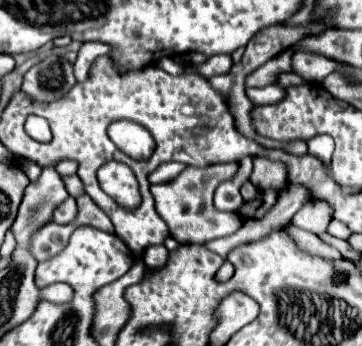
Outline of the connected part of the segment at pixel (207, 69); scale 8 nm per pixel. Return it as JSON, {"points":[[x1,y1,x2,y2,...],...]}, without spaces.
{"points":[[225,54,215,55,213,58,209,58,205,64,195,66,195,70,199,70,199,74,205,78,211,78,215,74,225,74,225,72,229,72,229,68,231,68,231,55]]}

